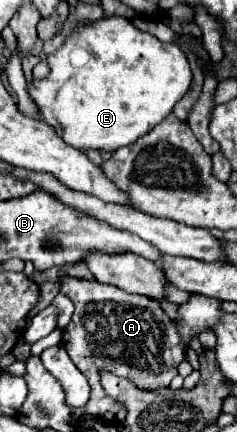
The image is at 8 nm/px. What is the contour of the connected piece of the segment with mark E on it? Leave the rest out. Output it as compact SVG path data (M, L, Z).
M104 16L100 20L80 20L56 52L46 58L50 74L42 80L32 78L28 94L36 102L46 124L56 128L56 134L72 148L80 152L100 150L114 152L122 146L134 144L160 124L174 108L174 104L186 94L192 72L186 54L176 44L162 44L148 32L138 30L128 18Z

